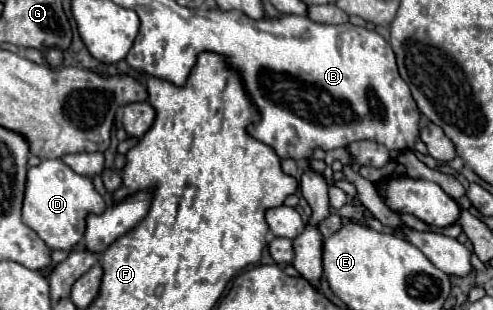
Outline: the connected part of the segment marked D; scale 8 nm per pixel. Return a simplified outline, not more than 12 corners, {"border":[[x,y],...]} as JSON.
{"border":[[61,159],[27,171],[23,223],[49,249],[83,239],[105,199]]}

